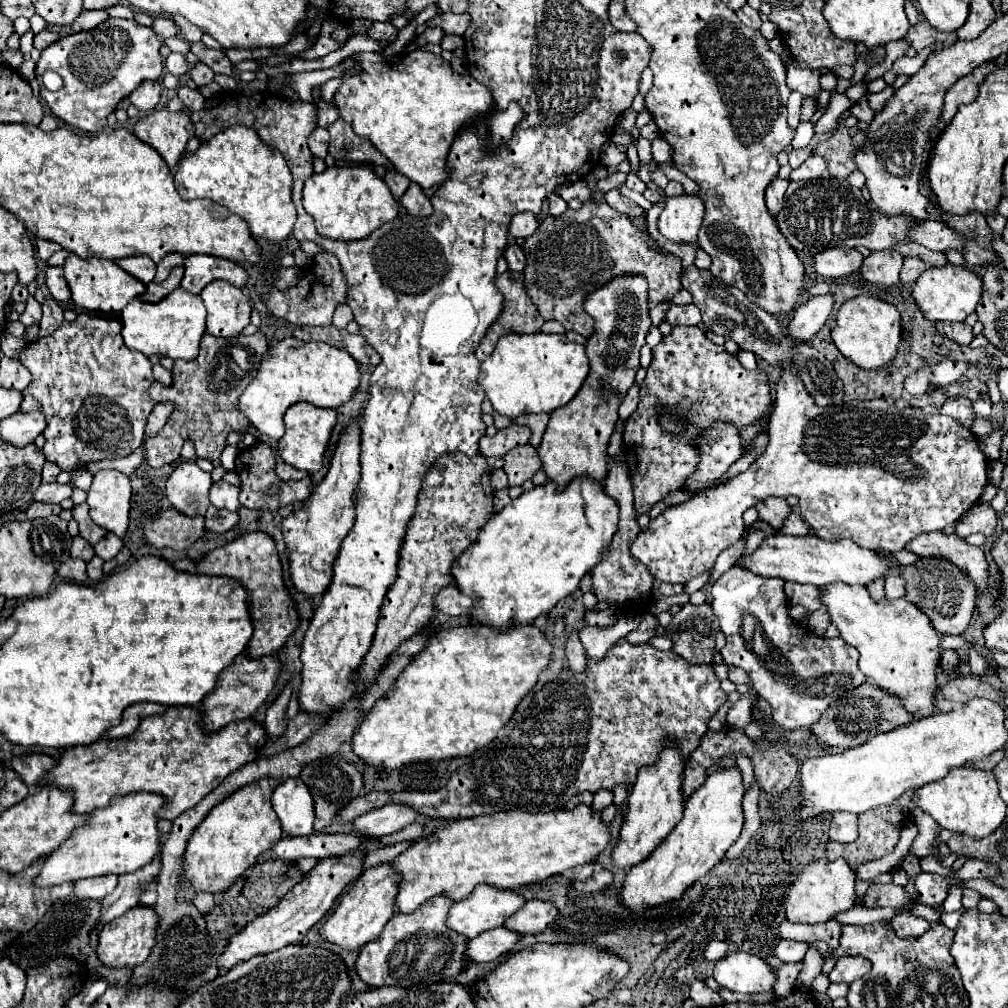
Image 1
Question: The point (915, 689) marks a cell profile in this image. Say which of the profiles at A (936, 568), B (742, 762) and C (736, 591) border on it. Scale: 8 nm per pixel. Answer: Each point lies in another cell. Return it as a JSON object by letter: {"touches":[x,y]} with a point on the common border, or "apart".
{"A":{"touches":[924,613]},"B":"apart","C":{"touches":[858,657]}}

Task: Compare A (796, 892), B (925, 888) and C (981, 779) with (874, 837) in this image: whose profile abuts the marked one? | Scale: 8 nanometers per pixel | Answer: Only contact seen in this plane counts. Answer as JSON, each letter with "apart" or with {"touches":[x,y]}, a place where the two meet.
{"A":{"touches":[844,859]},"B":"apart","C":{"touches":[910,799]}}

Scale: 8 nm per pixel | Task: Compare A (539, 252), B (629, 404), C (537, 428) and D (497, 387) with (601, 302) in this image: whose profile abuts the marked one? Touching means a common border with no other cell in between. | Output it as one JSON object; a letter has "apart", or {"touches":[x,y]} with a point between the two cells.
{"A":{"touches":[605,285]},"B":{"touches":[622,400]},"C":{"touches":[544,430]},"D":{"touches":[581,385]}}

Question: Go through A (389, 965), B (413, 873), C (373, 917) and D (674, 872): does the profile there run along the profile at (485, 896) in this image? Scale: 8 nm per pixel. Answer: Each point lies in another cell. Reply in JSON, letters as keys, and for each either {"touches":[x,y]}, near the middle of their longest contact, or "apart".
{"A":{"touches":[449,927]},"B":{"touches":[486,885]},"C":"apart","D":"apart"}

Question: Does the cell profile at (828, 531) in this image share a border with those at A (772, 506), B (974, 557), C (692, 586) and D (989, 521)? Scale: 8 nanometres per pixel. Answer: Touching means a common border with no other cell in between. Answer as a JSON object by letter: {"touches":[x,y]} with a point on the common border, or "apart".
{"A":{"touches":[769,497]},"B":{"touches":[920,534]},"C":{"touches":[697,575]},"D":{"touches":[966,512]}}

